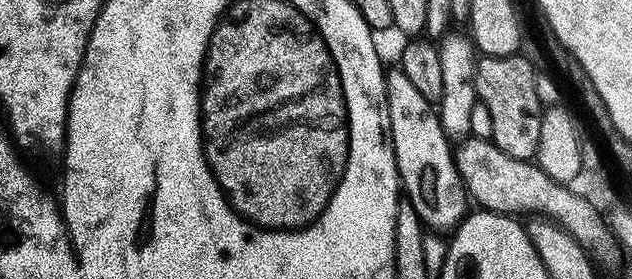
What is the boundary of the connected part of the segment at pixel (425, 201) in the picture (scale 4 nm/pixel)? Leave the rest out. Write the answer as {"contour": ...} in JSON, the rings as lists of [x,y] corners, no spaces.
{"contour":[[[393,66],[386,71],[385,87],[387,131],[393,157],[397,160],[400,187],[426,229],[452,233],[467,215],[467,193],[457,172],[454,149],[445,135],[438,109],[433,102],[423,98],[418,87],[414,87],[400,67]]]}

